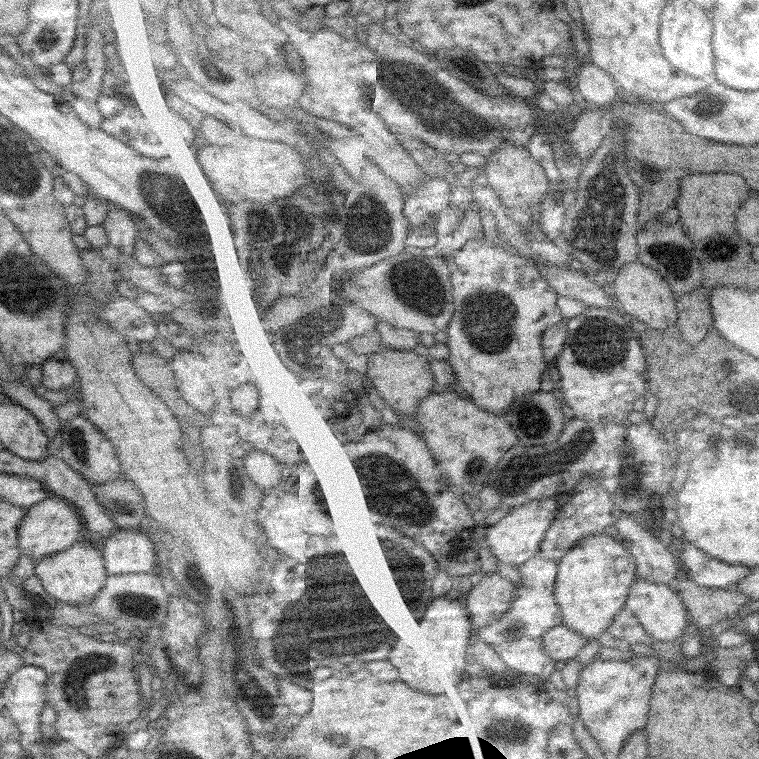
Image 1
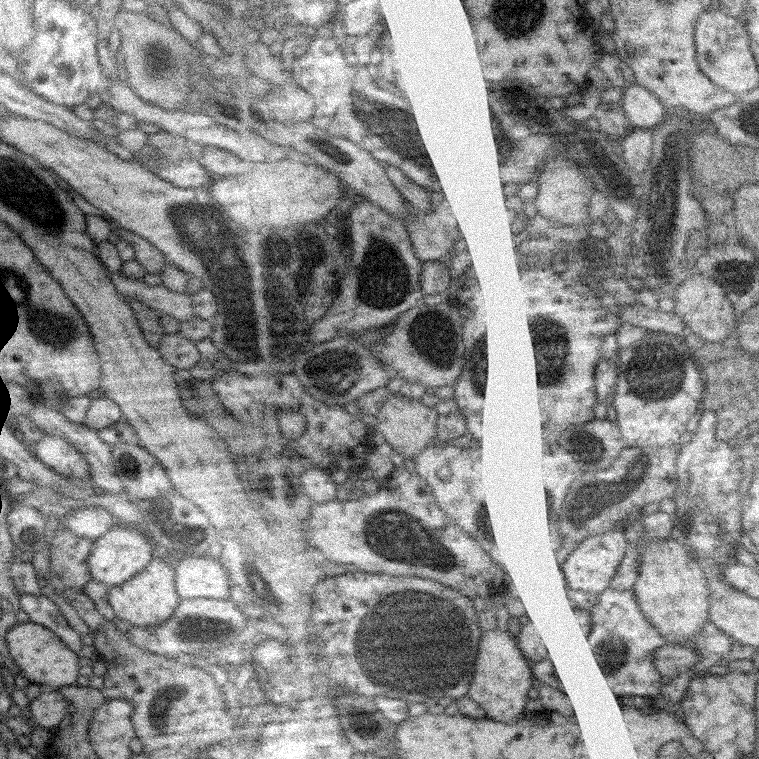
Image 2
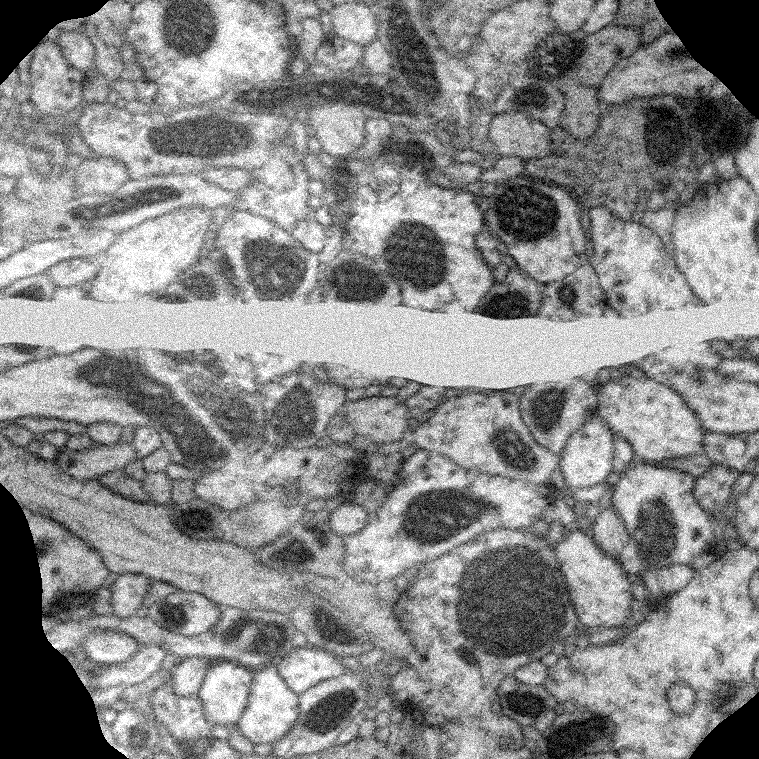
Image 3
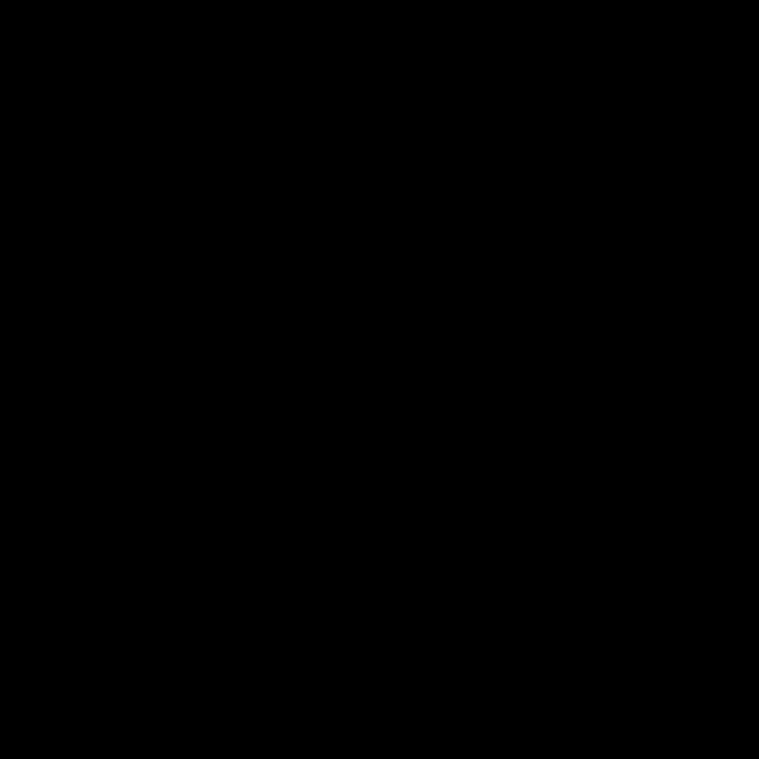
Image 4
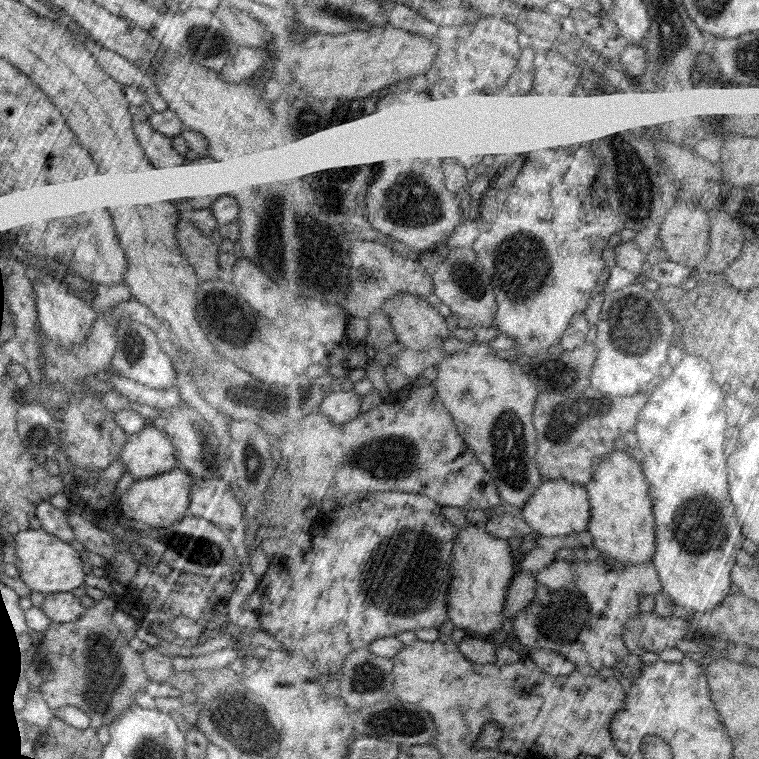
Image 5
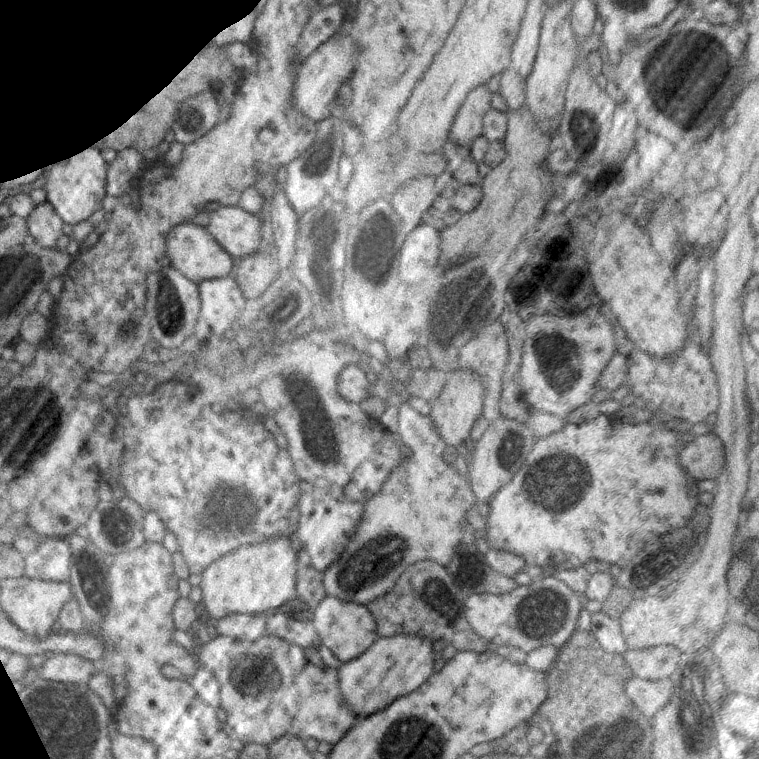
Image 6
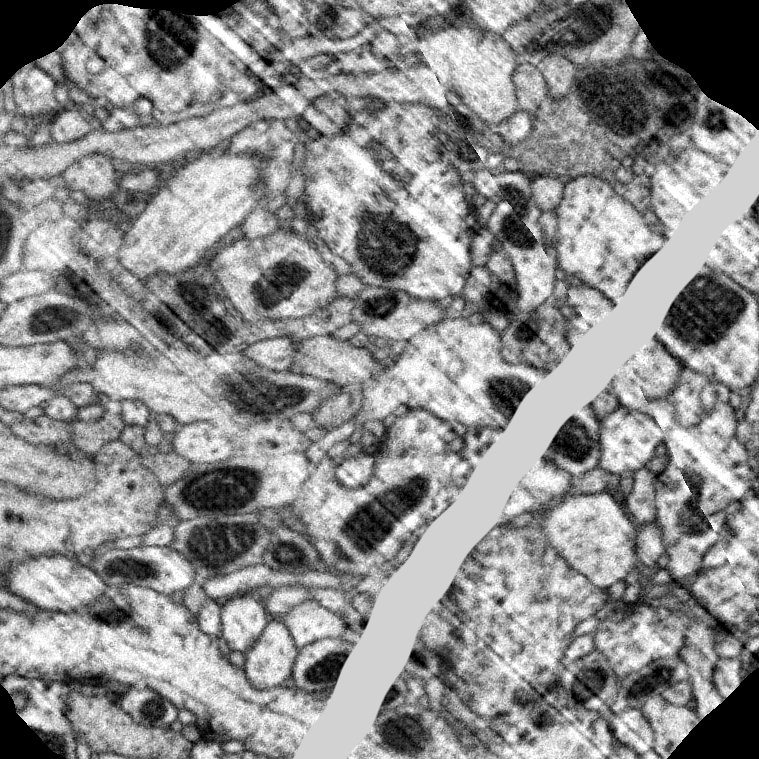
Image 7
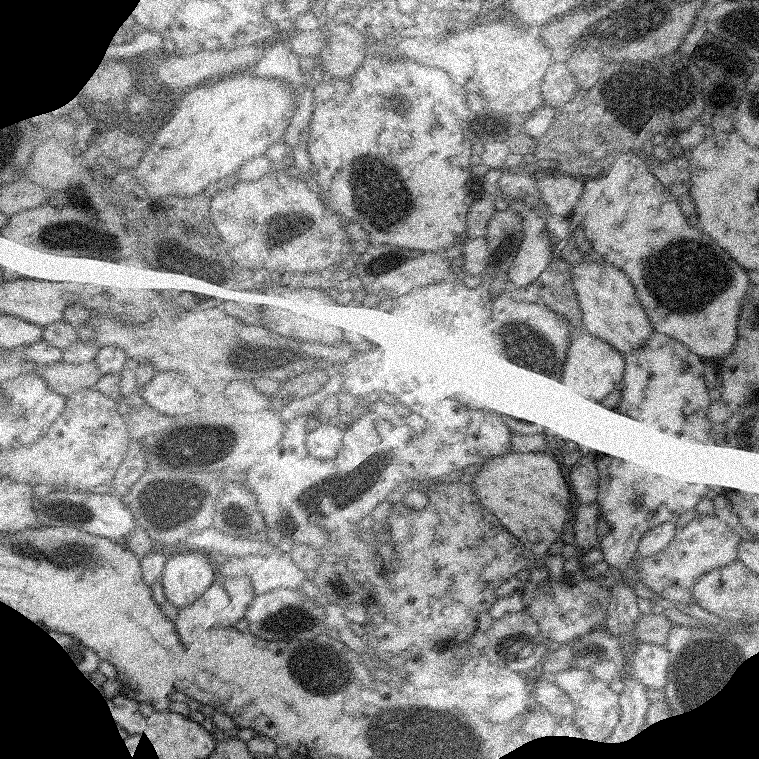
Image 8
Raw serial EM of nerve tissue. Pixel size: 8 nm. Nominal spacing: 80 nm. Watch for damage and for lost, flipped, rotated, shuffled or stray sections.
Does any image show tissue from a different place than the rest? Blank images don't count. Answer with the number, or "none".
none

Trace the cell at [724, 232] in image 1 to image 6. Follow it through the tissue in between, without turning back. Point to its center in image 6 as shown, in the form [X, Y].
[738, 650]

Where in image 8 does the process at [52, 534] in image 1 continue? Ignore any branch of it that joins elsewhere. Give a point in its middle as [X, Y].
[184, 578]

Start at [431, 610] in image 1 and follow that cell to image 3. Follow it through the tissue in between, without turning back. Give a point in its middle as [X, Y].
[603, 591]

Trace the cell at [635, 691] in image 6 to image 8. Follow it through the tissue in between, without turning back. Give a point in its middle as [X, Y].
[588, 63]

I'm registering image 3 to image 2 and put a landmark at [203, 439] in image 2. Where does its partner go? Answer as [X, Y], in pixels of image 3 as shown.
[225, 552]

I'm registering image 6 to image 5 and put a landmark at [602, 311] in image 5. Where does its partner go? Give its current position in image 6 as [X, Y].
[542, 579]

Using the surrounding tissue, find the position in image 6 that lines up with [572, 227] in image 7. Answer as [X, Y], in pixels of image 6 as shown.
[499, 670]

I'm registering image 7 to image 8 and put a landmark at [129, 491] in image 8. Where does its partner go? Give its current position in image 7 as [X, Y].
[174, 539]

